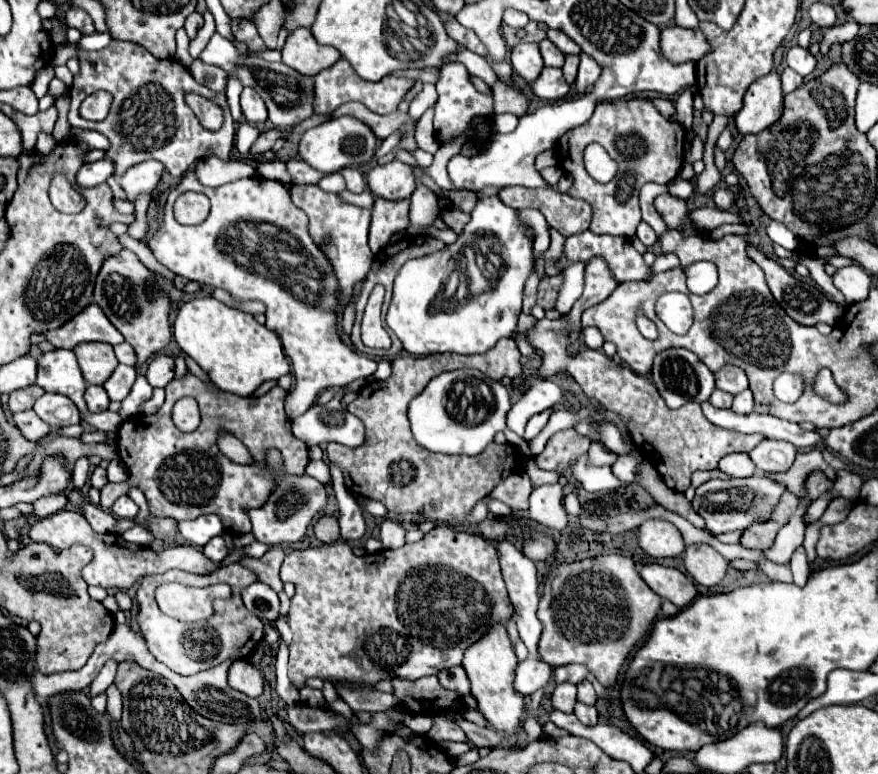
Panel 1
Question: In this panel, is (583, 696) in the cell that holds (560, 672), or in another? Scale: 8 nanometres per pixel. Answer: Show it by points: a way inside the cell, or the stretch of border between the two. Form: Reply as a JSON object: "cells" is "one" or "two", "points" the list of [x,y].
{"cells":"two","points":[[577,686],[579,683],[581,683],[581,681],[589,680],[594,686],[596,696],[598,697]]}

